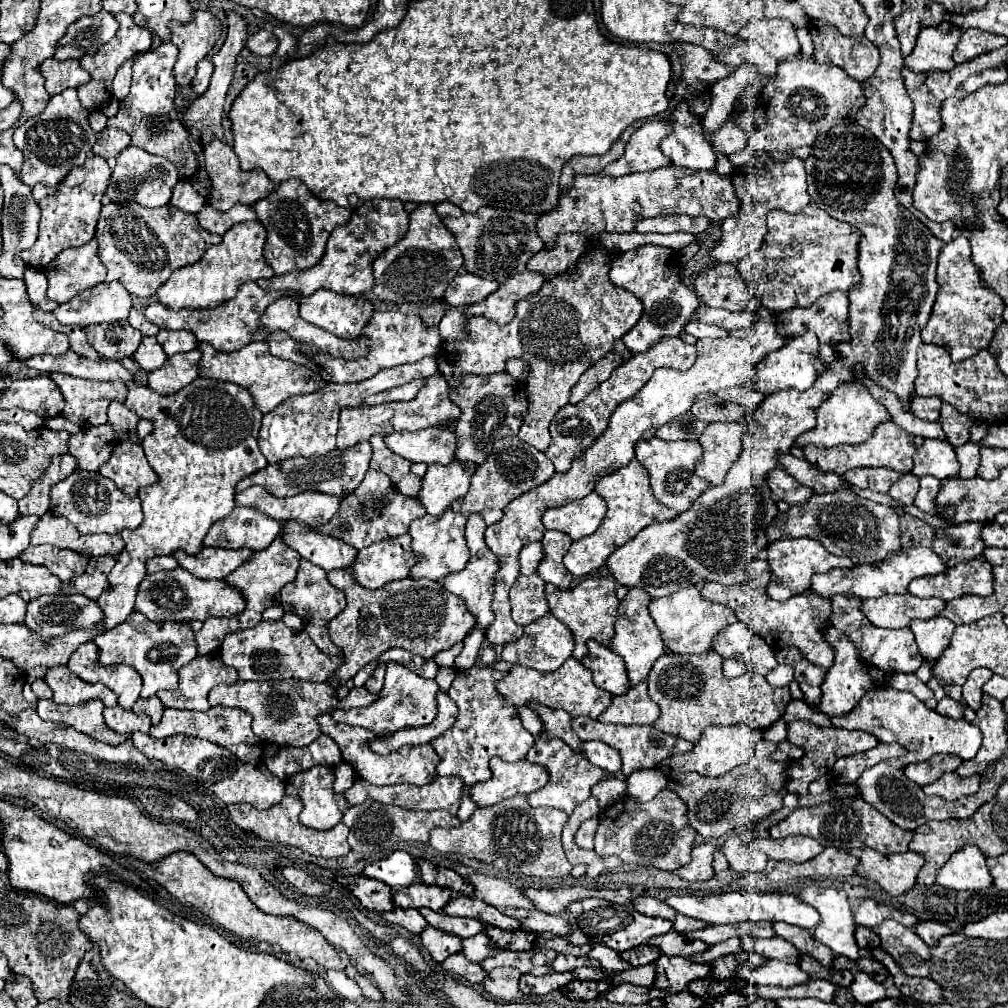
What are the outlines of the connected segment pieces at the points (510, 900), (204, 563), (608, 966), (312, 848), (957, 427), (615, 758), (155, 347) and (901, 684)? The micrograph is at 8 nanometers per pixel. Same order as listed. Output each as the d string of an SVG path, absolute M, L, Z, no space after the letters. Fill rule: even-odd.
M471 874L467 876L469 884L473 884L475 888L475 894L495 906L497 910L503 910L507 906L513 906L513 908L525 908L525 910L533 910L535 906L519 892L519 888L511 886L509 882L505 880L499 880L499 878L493 878L493 876L483 876L483 874Z
M203 548L197 556L189 556L183 550L175 552L175 560L181 568L189 570L195 578L201 580L221 580L239 568L253 552L247 548L223 550L223 548Z
M593 946L587 956L593 958L593 960L599 960L601 968L605 968L609 972L623 972L623 970L631 968L631 964L629 962L623 962L621 956L615 950L605 948L605 946Z
M285 794L283 800L279 804L275 804L273 808L269 810L255 810L253 806L249 804L229 804L227 806L229 814L231 814L231 820L243 828L243 830L251 830L255 834L259 834L259 838L263 840L269 840L269 842L279 842L279 844L287 844L287 846L295 846L295 848L301 848L303 852L309 852L311 856L321 856L321 858L339 858L339 856L345 856L351 848L347 844L347 834L349 834L349 828L339 822L335 828L331 830L313 830L313 828L307 828L299 822L299 814L301 814L301 800L297 800L297 796L293 794Z
M943 404L941 426L943 426L947 440L953 446L959 446L959 444L969 442L969 428L973 426L973 418L957 412L957 408L953 408L951 404Z
M581 742L581 752L587 756L587 760L599 768L603 768L609 774L615 774L621 770L621 756L615 748L603 744L603 742Z
M147 336L141 338L141 344L135 350L133 358L147 372L151 372L155 368L161 368L165 364L165 360L167 360L163 348L157 344L157 338L147 338Z
M893 674L887 682L887 686L895 688L895 690L903 690L903 692L911 692L913 696L917 696L919 700L927 700L933 698L933 692L929 690L927 684L923 684L915 674Z

